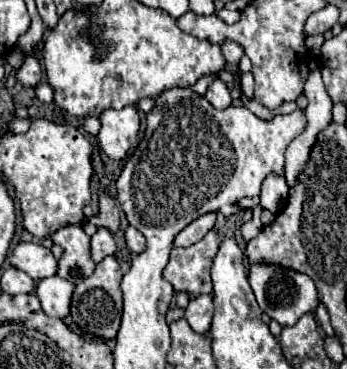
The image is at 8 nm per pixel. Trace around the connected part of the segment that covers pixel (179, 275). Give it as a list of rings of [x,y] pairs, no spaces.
[[[210,230],[200,242],[188,248],[172,248],[164,278],[174,286],[176,292],[186,290],[190,298],[196,298],[198,294],[212,294],[210,266],[222,238],[222,234]]]

